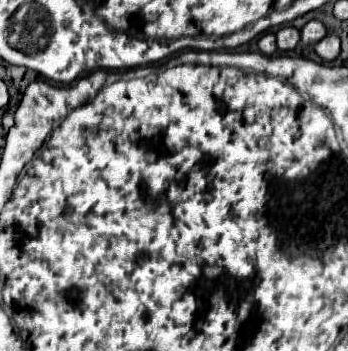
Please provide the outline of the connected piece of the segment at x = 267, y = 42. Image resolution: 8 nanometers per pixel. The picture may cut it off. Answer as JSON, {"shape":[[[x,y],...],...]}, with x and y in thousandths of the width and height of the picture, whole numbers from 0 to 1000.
{"shape":[[[782,91],[753,97],[747,114],[741,114],[741,137],[747,137],[753,154],[770,154],[770,160],[787,154],[793,148],[793,103]]]}

